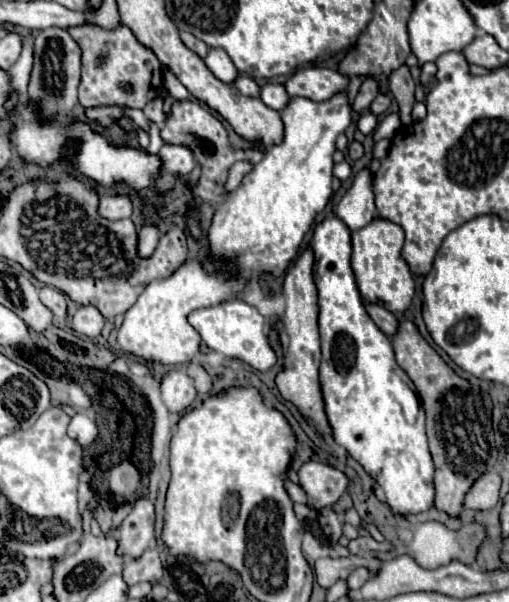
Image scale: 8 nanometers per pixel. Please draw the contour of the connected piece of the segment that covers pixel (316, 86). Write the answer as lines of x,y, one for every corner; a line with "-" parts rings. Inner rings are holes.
307,66
297,70
285,82
285,90
289,96
303,96
315,102
327,100
333,94
347,88
347,78
337,70
323,66

